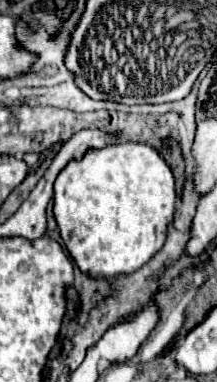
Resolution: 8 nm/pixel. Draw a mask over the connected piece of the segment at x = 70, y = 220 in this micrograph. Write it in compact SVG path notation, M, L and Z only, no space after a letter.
M115 143L115 145L107 145L103 149L91 149L85 153L85 157L81 161L69 161L67 167L59 173L57 181L55 181L55 205L53 205L53 211L55 211L55 217L57 217L57 225L59 225L59 231L61 231L61 237L65 241L65 247L67 251L71 253L71 257L75 259L77 267L93 277L93 279L109 279L109 277L117 277L117 275L123 275L123 273L129 273L129 271L137 271L139 267L143 267L165 243L165 237L167 237L167 227L169 223L173 221L173 213L175 213L175 179L173 179L173 173L169 169L169 165L165 163L165 159L149 145L145 143Z

